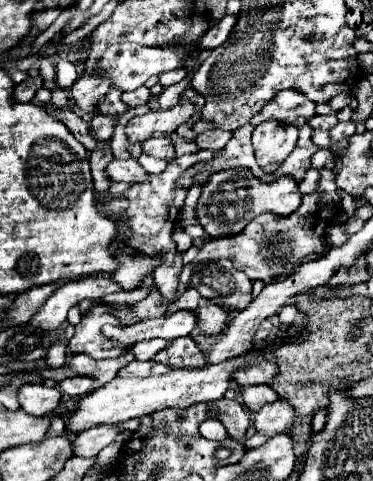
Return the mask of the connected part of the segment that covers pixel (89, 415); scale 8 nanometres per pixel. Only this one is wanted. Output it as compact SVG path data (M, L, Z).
M243 356L225 360L215 366L207 366L203 370L171 370L161 376L149 376L149 378L113 378L109 384L93 390L91 394L83 396L75 410L67 418L67 434L81 434L87 428L99 426L99 424L117 424L131 418L143 418L147 414L153 414L163 408L189 408L191 404L199 402L215 402L221 400L225 390L229 388L231 374L241 368L245 362Z

